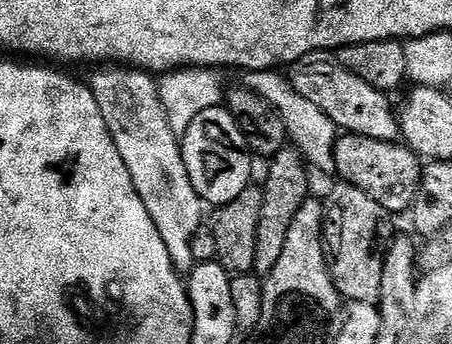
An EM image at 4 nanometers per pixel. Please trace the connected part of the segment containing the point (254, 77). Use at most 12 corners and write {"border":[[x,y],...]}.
{"border":[[277,70],[242,73],[314,171],[332,175],[339,131]]}

